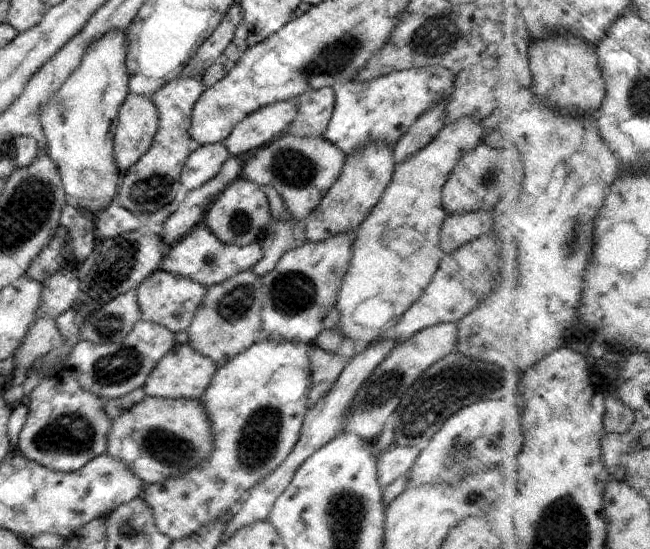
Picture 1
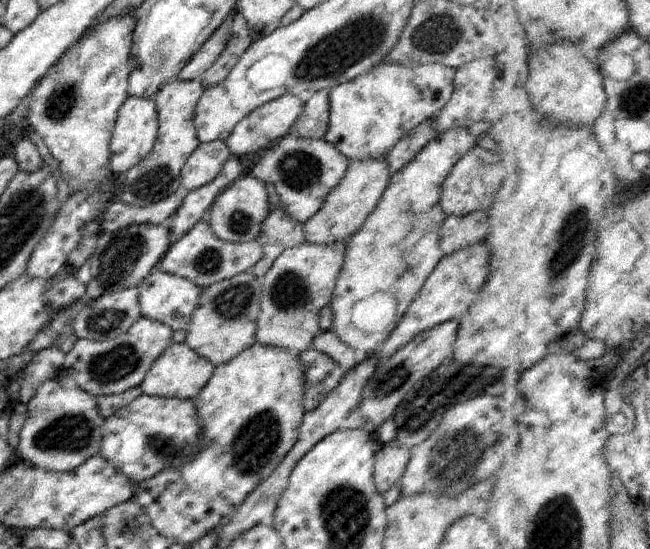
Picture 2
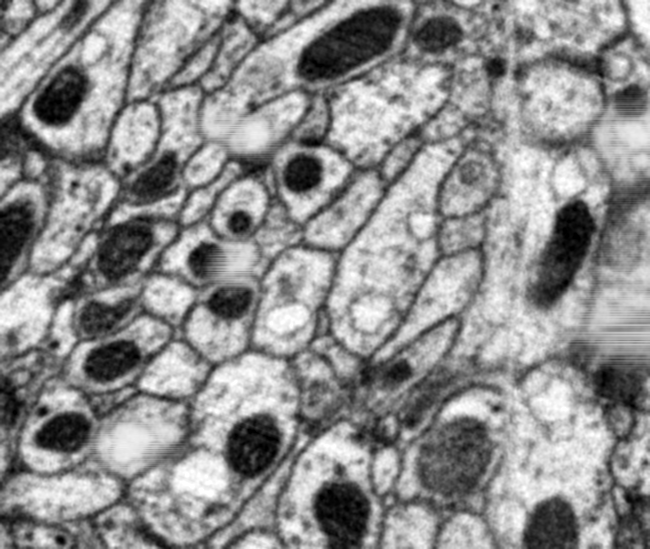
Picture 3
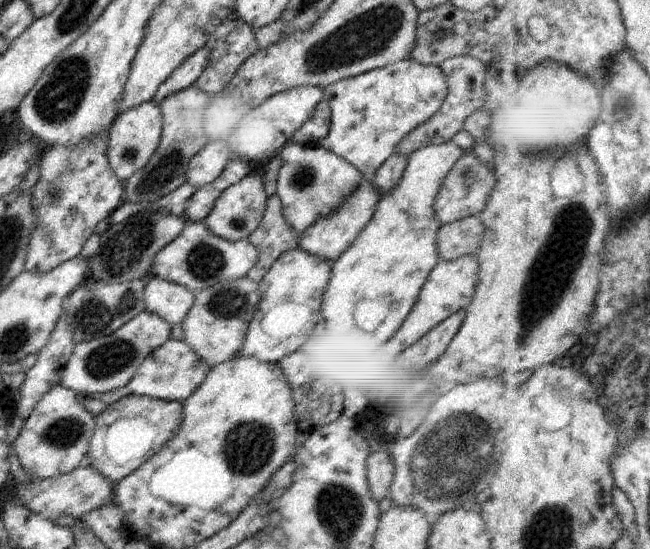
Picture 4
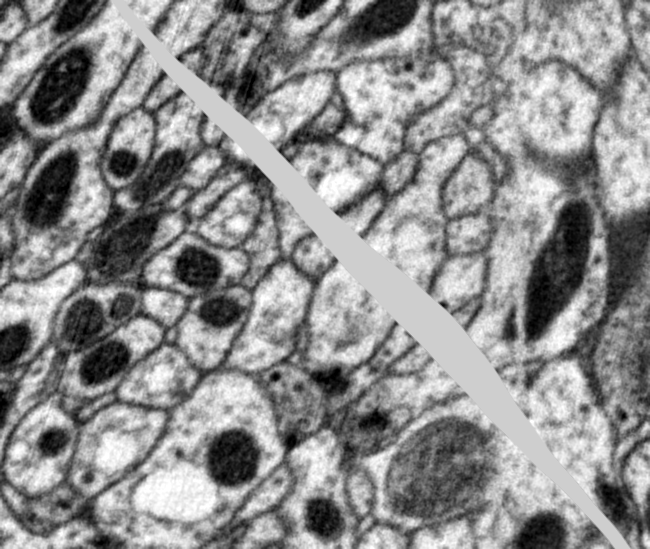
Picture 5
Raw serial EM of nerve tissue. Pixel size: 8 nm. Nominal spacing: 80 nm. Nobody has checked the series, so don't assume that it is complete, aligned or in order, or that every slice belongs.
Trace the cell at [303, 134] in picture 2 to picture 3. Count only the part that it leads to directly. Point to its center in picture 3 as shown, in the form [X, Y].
[314, 127]

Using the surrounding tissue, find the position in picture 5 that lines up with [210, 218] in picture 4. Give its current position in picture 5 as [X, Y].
[202, 225]

